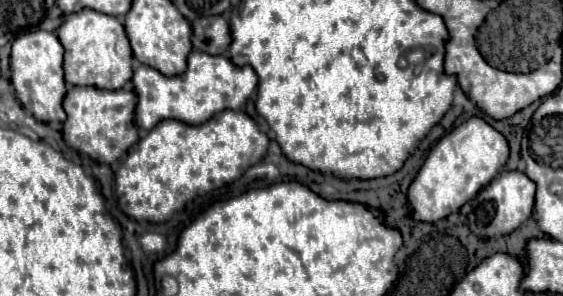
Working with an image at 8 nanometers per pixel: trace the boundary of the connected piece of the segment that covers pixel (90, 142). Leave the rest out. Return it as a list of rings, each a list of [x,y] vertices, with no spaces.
[[[70,86],[64,98],[64,110],[68,118],[62,124],[62,138],[70,148],[88,154],[94,162],[114,164],[124,156],[124,152],[130,146],[138,142],[138,130],[134,124],[134,106],[136,96],[132,90],[106,92],[96,88]]]

